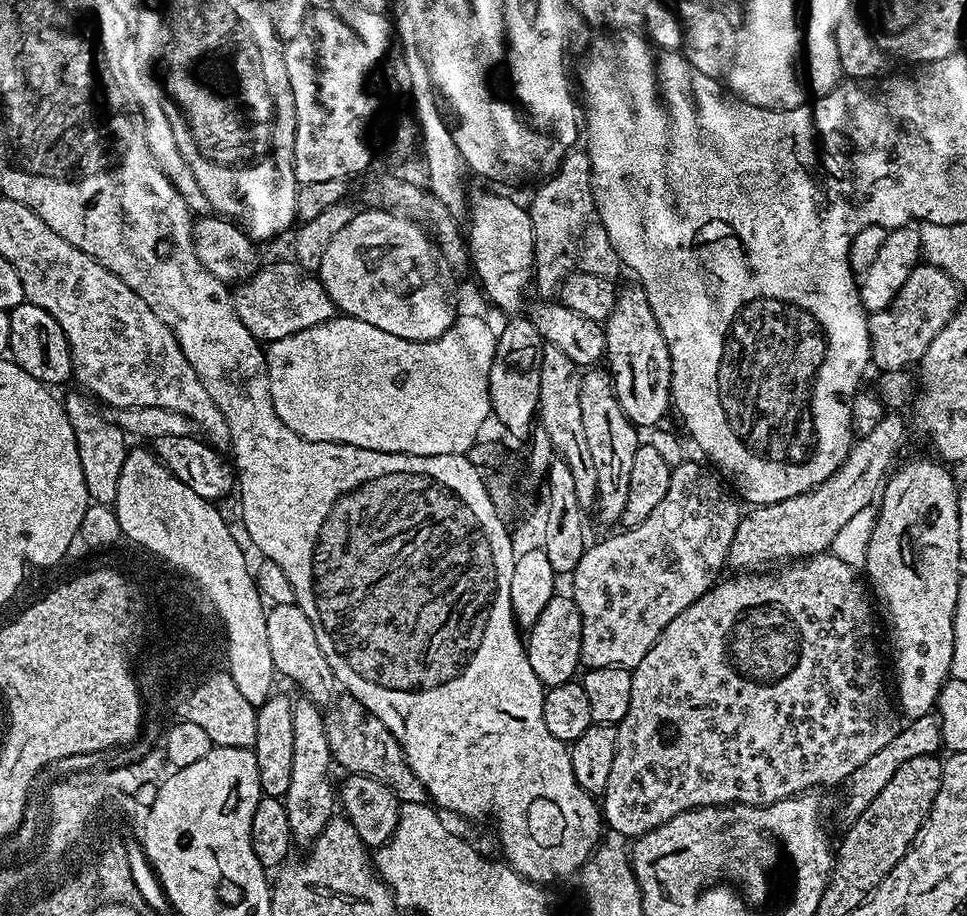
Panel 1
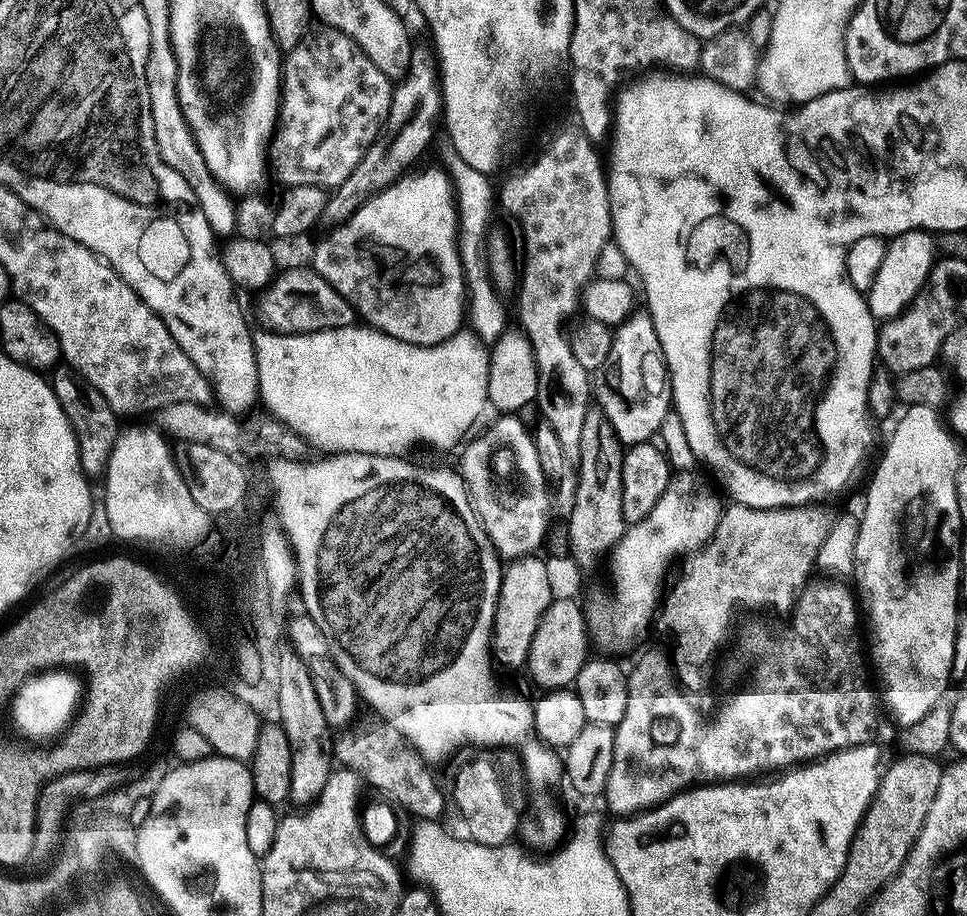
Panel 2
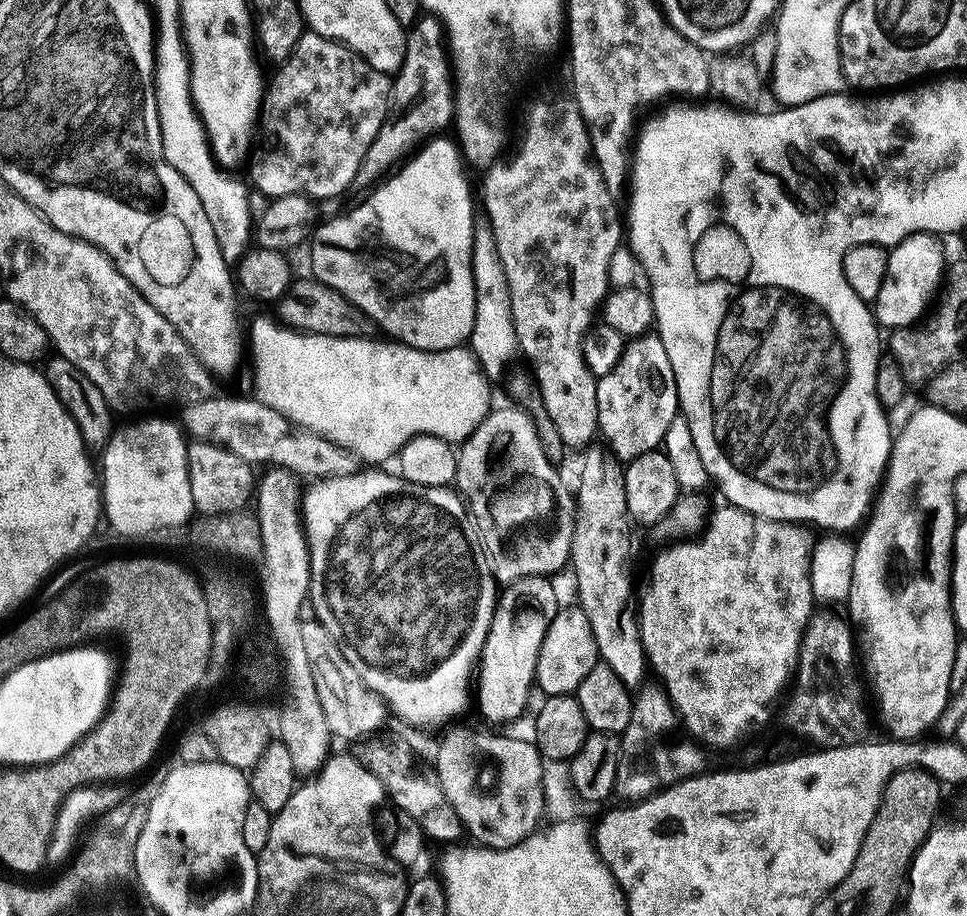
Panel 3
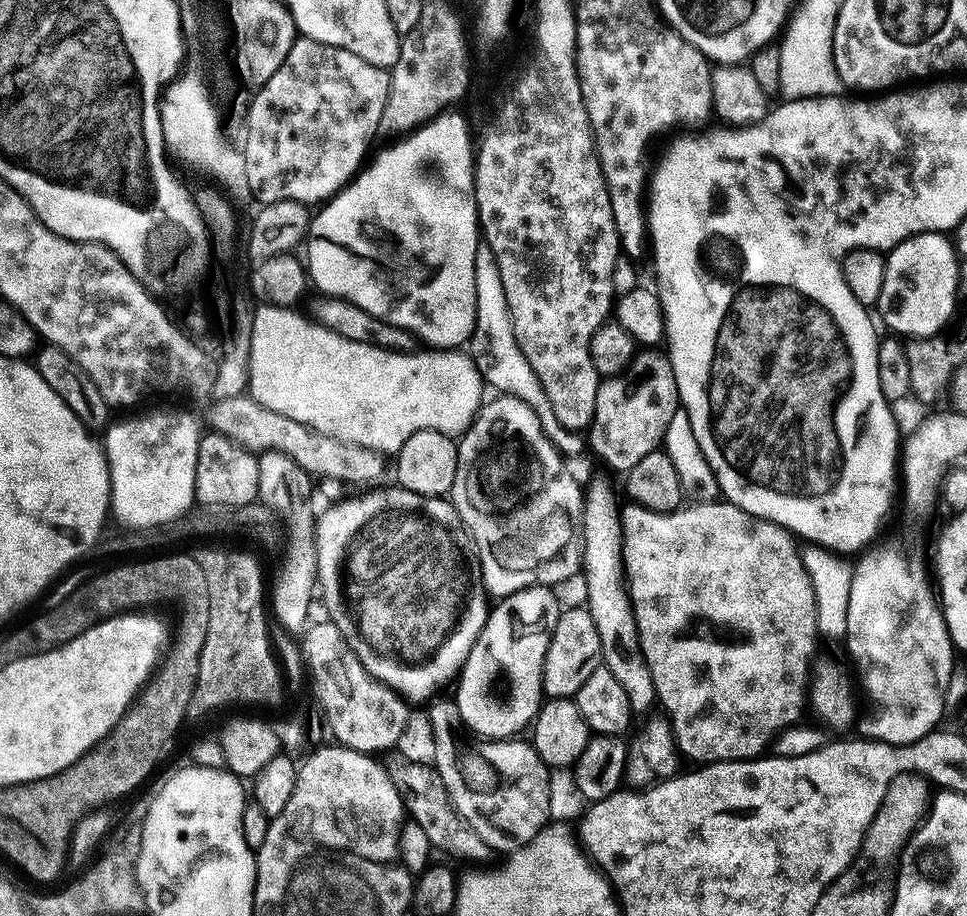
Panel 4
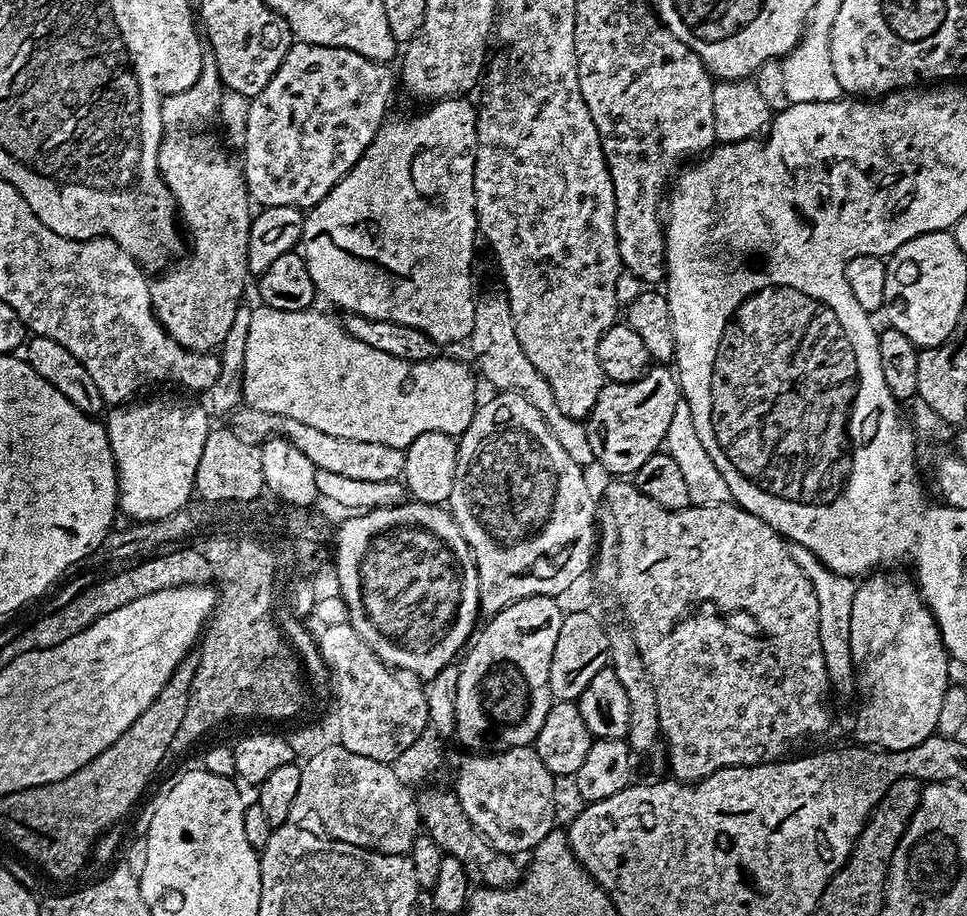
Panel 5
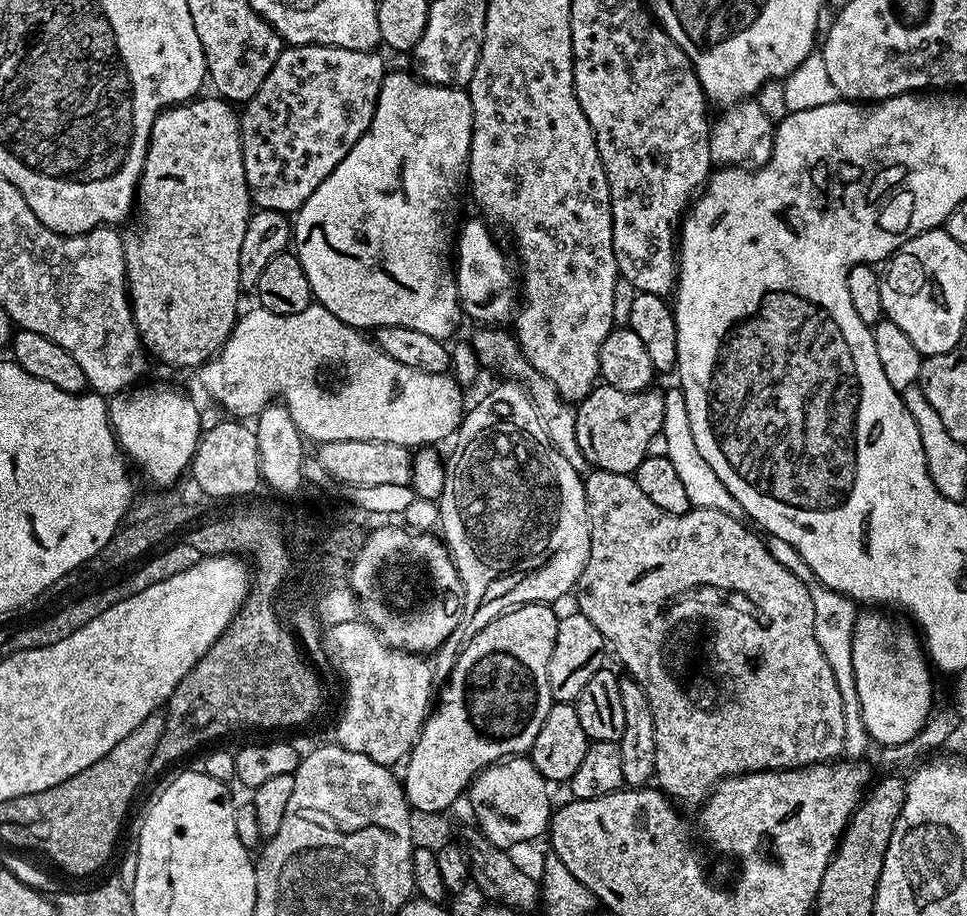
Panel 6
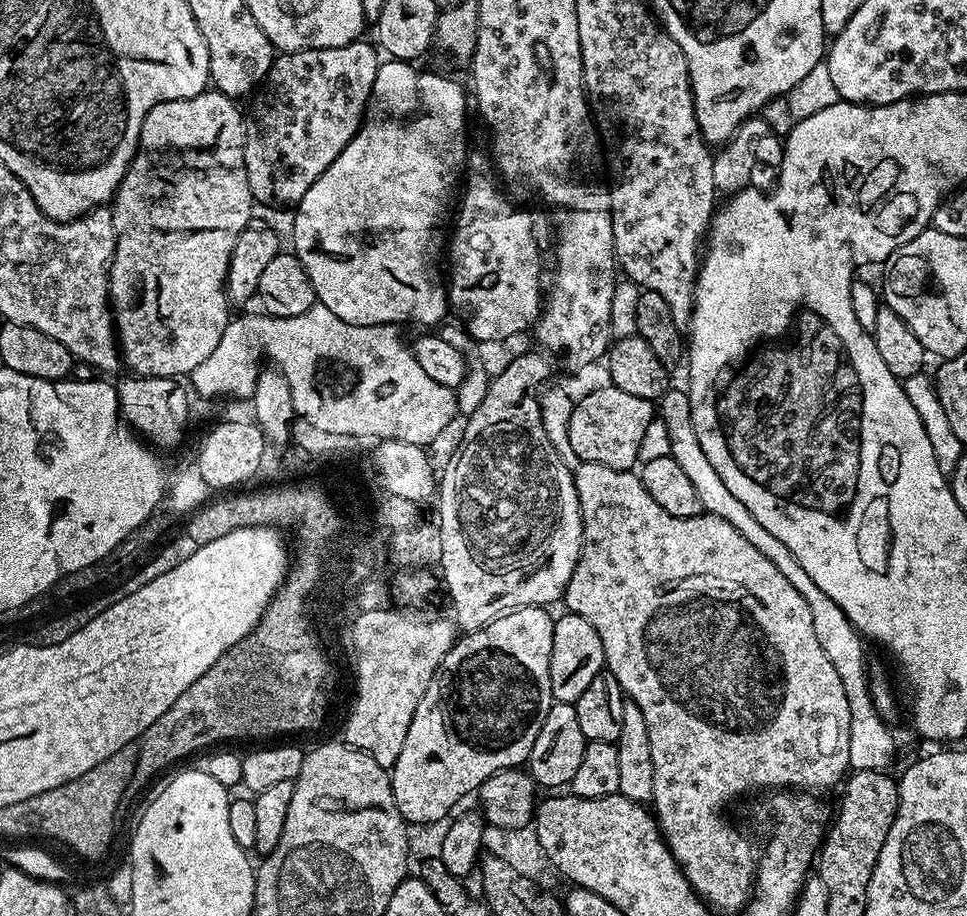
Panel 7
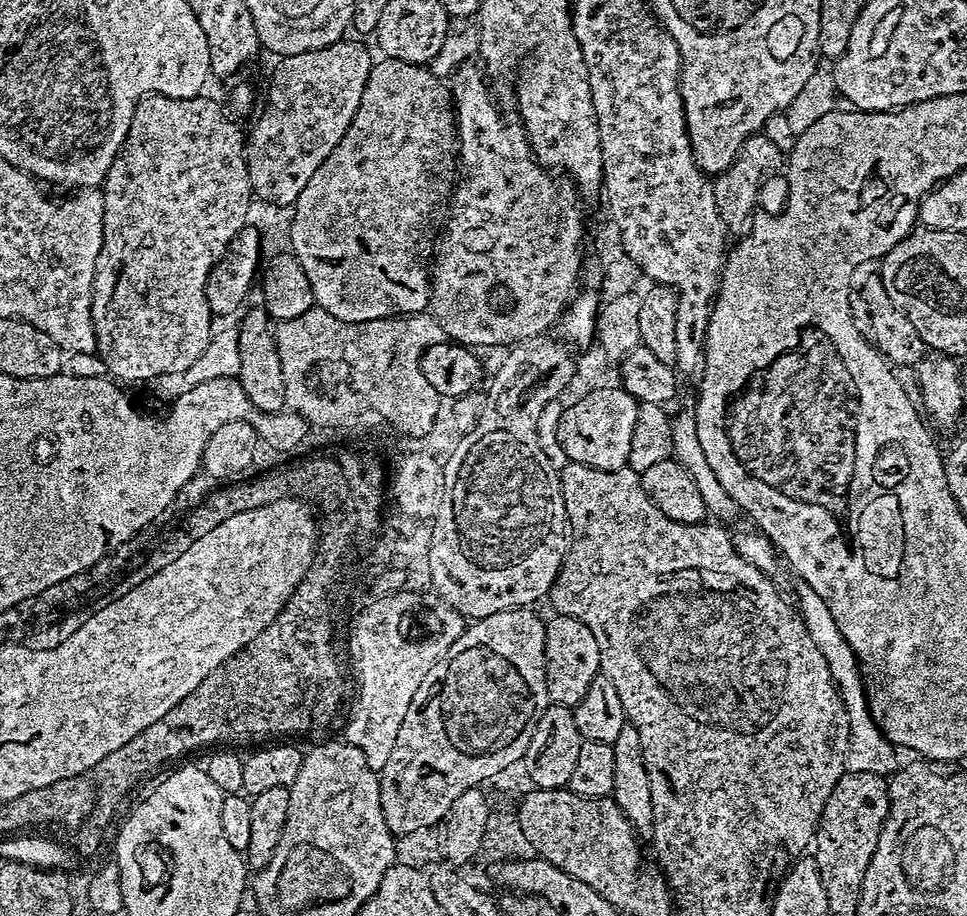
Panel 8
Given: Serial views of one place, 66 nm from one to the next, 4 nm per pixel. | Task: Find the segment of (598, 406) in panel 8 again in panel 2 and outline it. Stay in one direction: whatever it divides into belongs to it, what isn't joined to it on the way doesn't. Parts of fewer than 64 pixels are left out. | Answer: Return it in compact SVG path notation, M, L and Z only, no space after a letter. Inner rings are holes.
M636 310L623 320L612 333L612 349L609 352L606 367L603 369L604 380L608 385L600 392L598 406L603 409L616 437L621 444L631 446L651 441L657 435L662 422L673 411L672 379L668 376L668 363L662 350L662 342L658 342L658 334L654 330L654 322L647 311Z

